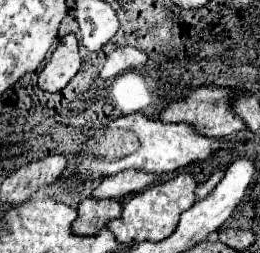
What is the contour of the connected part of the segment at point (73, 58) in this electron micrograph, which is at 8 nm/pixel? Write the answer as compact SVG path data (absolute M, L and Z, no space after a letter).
M70 33L60 39L56 51L50 57L50 63L42 69L38 87L48 93L62 91L72 81L72 77L80 71L80 65L82 59L78 51L78 39L76 35Z

